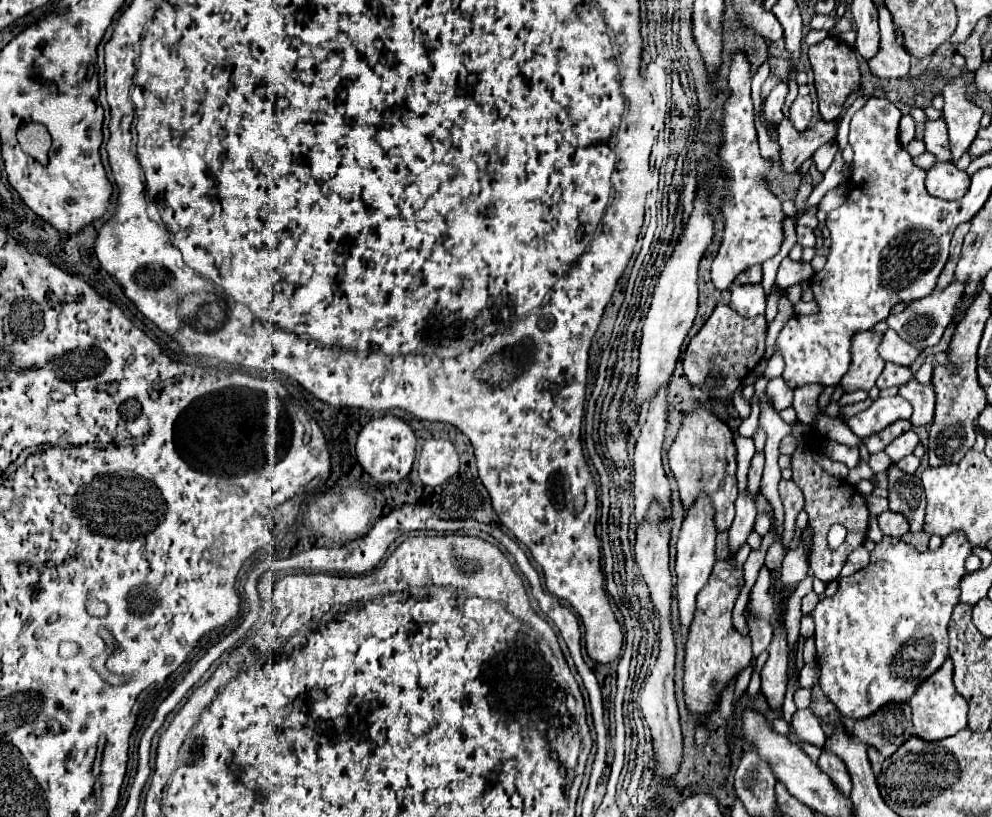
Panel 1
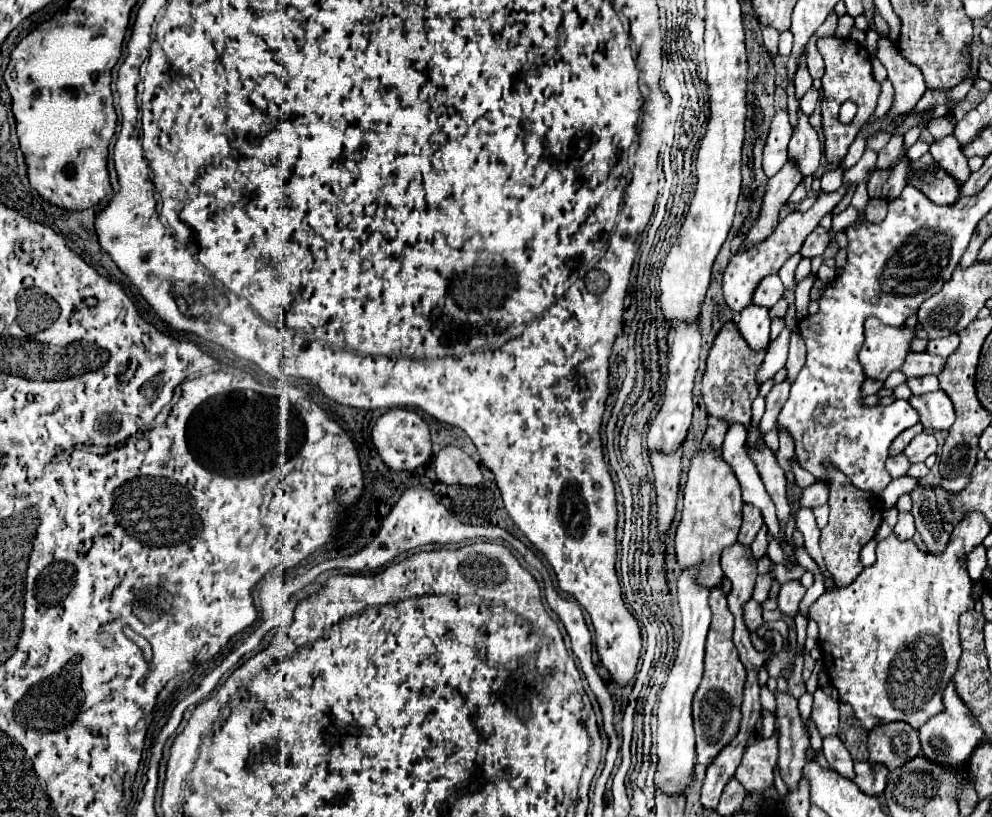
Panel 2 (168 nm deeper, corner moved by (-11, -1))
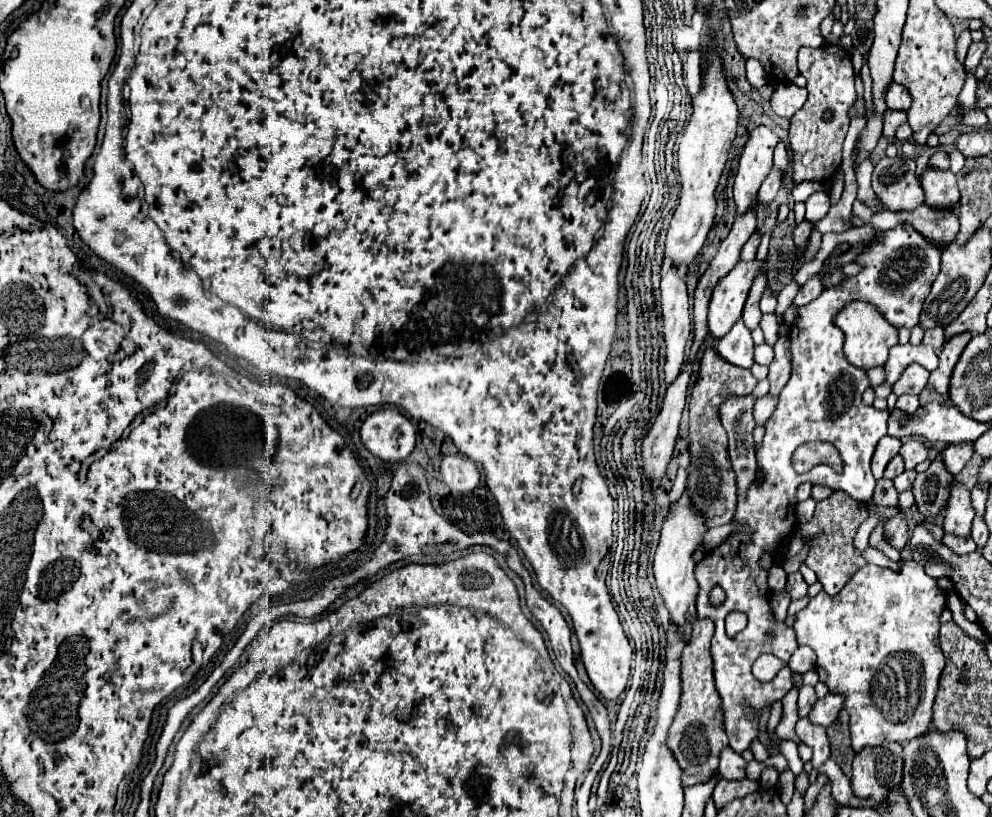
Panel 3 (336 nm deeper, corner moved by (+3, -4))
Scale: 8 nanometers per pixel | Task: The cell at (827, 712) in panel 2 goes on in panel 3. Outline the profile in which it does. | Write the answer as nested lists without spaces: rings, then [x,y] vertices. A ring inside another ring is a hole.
[[[828,693],[824,699],[818,699],[818,701],[812,705],[812,709],[810,709],[810,713],[808,713],[808,719],[810,719],[814,725],[828,727],[828,725],[836,719],[836,715],[838,715],[840,709],[842,709],[842,697]]]

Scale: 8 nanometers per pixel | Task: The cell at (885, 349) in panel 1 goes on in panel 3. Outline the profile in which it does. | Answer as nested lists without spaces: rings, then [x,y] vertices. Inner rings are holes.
[[[908,365],[904,373],[900,375],[900,379],[894,383],[894,393],[896,395],[904,395],[904,393],[918,395],[926,387],[928,375],[930,371],[922,365]]]

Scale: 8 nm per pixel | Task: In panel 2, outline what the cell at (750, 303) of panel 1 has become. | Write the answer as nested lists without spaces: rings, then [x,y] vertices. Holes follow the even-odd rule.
[[[750,304],[736,322],[742,338],[748,342],[748,346],[752,346],[756,352],[764,352],[768,350],[768,336],[770,336],[770,316],[768,310],[762,306],[754,306]]]

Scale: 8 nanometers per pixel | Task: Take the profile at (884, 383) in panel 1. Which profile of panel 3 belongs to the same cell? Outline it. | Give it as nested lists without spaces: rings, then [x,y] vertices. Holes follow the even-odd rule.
[[[900,395],[896,407],[902,409],[904,413],[914,413],[914,411],[920,407],[920,403],[918,403],[918,395]]]

